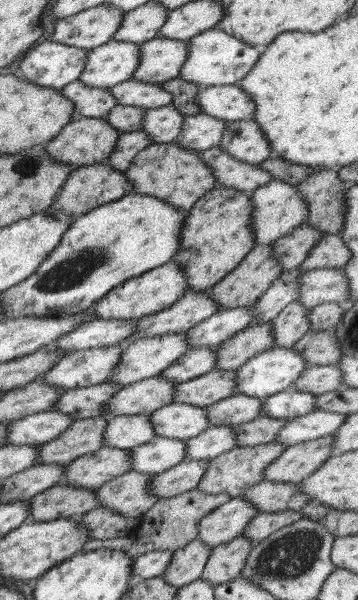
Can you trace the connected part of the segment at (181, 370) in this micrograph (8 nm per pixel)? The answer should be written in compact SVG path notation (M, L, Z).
M198 347L189 349L178 357L169 367L166 367L160 375L169 381L183 383L195 379L205 372L215 369L216 347Z

